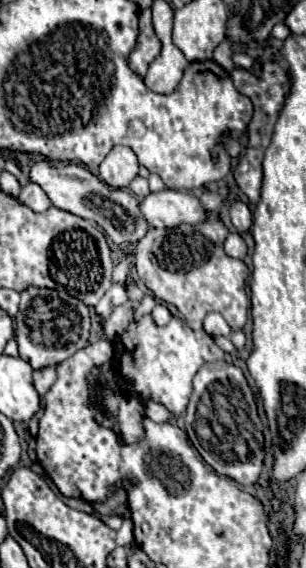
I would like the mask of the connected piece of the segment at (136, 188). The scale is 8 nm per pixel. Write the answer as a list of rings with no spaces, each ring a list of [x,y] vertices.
[[[135,177],[133,181],[131,181],[131,185],[129,185],[129,189],[139,197],[139,199],[143,199],[143,197],[147,197],[147,193],[149,193],[149,185],[147,185],[147,179],[143,179],[143,177]]]

